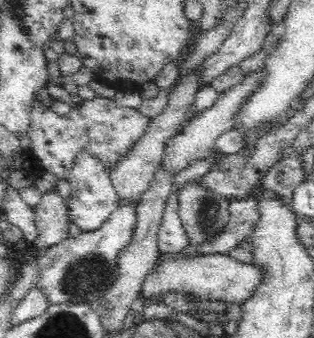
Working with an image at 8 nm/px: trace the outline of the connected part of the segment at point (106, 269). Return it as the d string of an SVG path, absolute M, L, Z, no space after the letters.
M118 198L119 206L100 226L76 238L68 237L59 244L38 253L38 281L34 284L45 296L47 304L62 302L95 304L116 281L116 258L132 239L136 221L136 204Z

